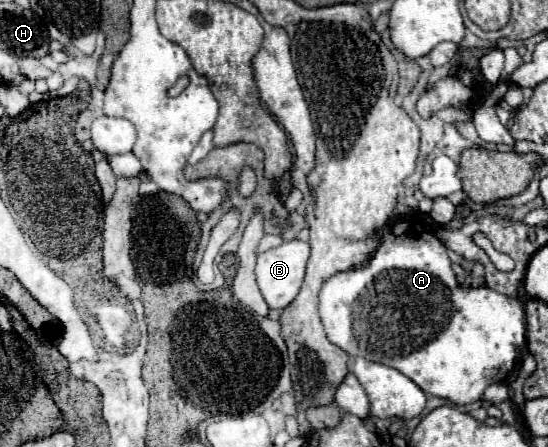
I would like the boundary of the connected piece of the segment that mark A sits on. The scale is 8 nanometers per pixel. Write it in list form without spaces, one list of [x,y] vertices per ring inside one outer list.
[[[407,219],[397,221],[381,235],[375,253],[363,265],[327,279],[321,287],[319,305],[321,321],[333,345],[347,355],[361,355],[369,361],[389,365],[407,375],[427,395],[449,399],[455,405],[479,401],[483,391],[499,381],[501,365],[505,379],[513,369],[517,349],[525,339],[523,303],[489,287],[461,289],[451,269],[447,249],[439,237],[429,231],[417,233],[417,225],[409,225]]]

